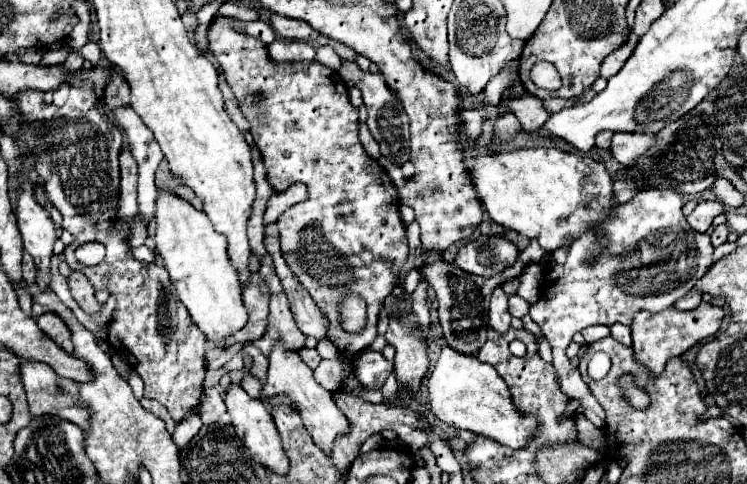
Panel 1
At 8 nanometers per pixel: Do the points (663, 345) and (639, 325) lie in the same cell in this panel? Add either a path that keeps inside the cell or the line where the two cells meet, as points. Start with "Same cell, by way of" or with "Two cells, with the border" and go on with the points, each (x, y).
Same cell, by way of (655, 351)

